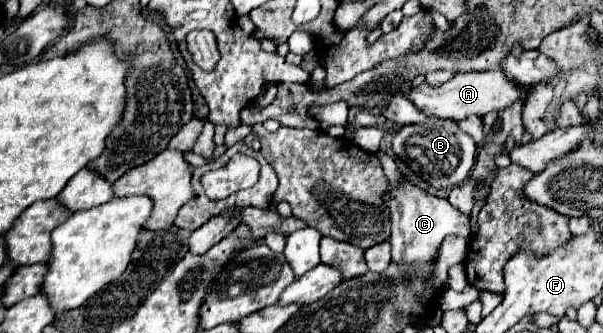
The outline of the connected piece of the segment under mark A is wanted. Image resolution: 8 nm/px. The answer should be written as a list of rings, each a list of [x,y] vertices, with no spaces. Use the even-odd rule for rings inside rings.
[[[482,71],[482,73],[454,73],[454,77],[450,81],[436,85],[436,87],[422,83],[418,87],[412,87],[406,97],[424,115],[462,121],[470,115],[484,117],[490,111],[500,111],[500,109],[508,107],[508,103],[514,103],[516,99],[526,97],[526,89],[516,87],[514,83],[508,83],[500,71]]]

